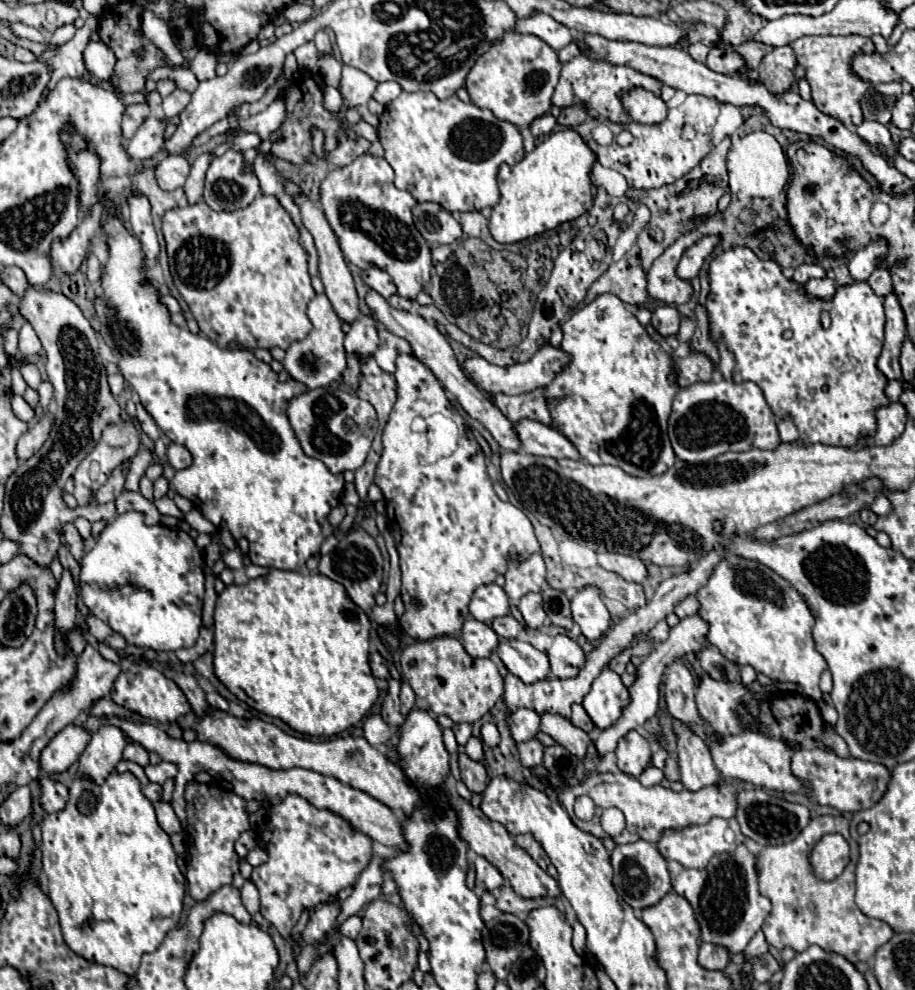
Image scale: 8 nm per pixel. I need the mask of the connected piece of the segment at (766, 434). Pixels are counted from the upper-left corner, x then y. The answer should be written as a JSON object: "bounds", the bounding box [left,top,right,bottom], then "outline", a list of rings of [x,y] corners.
{"bounds":[670,381,780,463],"outline":[[[720,381],[720,383],[694,383],[692,387],[680,389],[676,393],[672,415],[670,415],[670,443],[678,459],[686,463],[704,463],[716,455],[722,455],[726,451],[748,451],[752,447],[758,449],[774,449],[780,443],[780,435],[776,429],[776,417],[772,415],[772,409],[768,407],[760,387],[752,381]]]}

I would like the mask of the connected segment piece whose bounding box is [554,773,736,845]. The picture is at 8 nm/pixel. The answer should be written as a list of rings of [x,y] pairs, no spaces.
[[[592,773],[578,785],[562,785],[562,787],[556,787],[554,791],[558,795],[558,801],[562,803],[562,807],[568,811],[570,819],[574,821],[574,825],[600,839],[606,837],[606,833],[600,825],[600,817],[594,815],[590,821],[580,821],[574,815],[576,797],[588,795],[594,801],[594,805],[600,809],[618,807],[626,817],[626,829],[614,839],[618,845],[636,843],[640,839],[644,839],[648,843],[656,843],[664,829],[682,829],[686,825],[696,825],[696,823],[702,825],[702,823],[708,823],[712,817],[734,817],[734,813],[736,813],[736,795],[728,789],[726,783],[720,783],[716,787],[704,787],[694,793],[690,793],[686,789],[676,793],[662,785],[644,787],[636,777],[630,777],[626,773]]]

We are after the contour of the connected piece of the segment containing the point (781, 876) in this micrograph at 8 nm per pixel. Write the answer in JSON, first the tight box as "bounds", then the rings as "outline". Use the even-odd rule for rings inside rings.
{"bounds":[758,815,894,963],"outline":[[[822,815],[810,819],[804,831],[784,845],[768,845],[758,853],[758,879],[760,893],[772,901],[772,911],[764,921],[764,935],[770,945],[776,949],[792,947],[794,951],[804,951],[808,945],[820,945],[826,951],[834,951],[844,955],[848,961],[872,963],[872,955],[878,947],[892,939],[894,931],[880,919],[866,917],[854,901],[856,893],[856,877],[854,877],[854,861],[858,859],[856,841],[850,837],[850,823],[842,815]],[[816,823],[822,823],[824,833],[842,833],[850,843],[850,863],[844,873],[826,883],[810,873],[806,873],[806,855],[810,847],[816,843]]]}

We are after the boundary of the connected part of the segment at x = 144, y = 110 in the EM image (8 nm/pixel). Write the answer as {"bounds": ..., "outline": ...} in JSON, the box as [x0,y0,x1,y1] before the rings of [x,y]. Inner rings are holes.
{"bounds":[122,103,150,139],"outline":[[[146,103],[128,105],[124,111],[124,117],[122,117],[122,137],[132,139],[148,115],[150,115],[150,107]]]}

